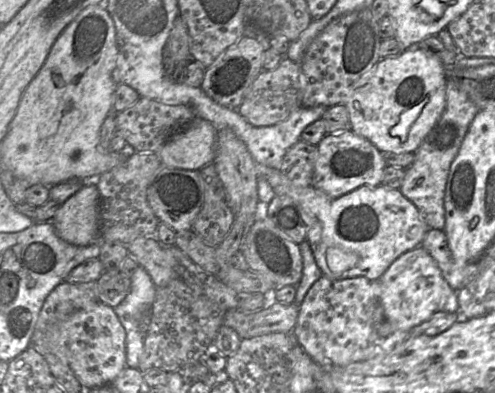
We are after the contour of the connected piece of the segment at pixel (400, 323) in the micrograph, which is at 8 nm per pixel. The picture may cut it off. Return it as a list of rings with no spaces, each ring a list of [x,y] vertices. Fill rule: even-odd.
[[[422,246],[400,255],[381,276],[380,283],[385,316],[394,328],[401,331],[409,331],[428,321],[435,312],[443,311],[446,298],[452,292],[437,263]]]

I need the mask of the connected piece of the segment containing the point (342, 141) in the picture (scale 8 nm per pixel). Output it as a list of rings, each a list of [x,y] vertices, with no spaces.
[[[347,130],[325,135],[317,147],[313,187],[332,197],[339,197],[362,186],[382,185],[382,175],[386,167],[384,154],[367,139]]]

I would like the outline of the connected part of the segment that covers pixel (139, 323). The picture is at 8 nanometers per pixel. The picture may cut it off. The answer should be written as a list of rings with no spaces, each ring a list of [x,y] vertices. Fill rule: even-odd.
[[[138,265],[130,277],[128,295],[113,308],[126,332],[127,367],[138,368],[139,366],[156,293],[157,287],[152,278],[142,266]]]

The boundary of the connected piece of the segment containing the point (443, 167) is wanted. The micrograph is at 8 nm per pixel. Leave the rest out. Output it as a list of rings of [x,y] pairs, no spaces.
[[[448,78],[445,109],[436,125],[414,151],[414,161],[406,169],[399,190],[415,205],[422,219],[430,228],[444,230],[445,188],[450,167],[479,110],[476,104],[459,88],[455,79]]]

